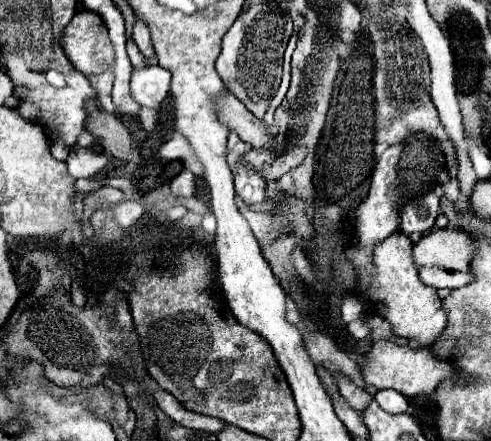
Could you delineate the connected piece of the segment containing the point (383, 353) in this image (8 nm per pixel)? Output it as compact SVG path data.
M372 341L370 351L364 355L358 367L366 385L372 385L376 389L396 389L404 397L430 395L440 381L454 373L454 367L446 361L436 359L428 347L410 349L408 345L398 345L394 341Z

